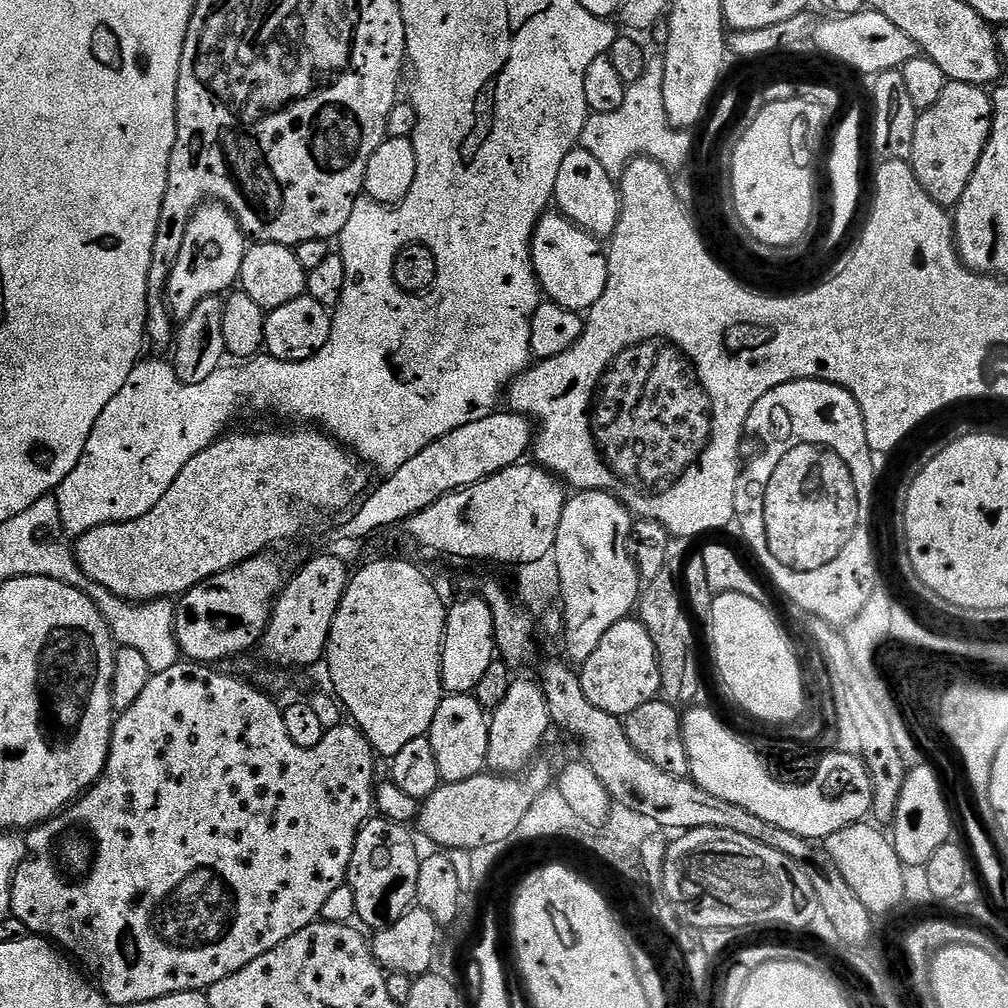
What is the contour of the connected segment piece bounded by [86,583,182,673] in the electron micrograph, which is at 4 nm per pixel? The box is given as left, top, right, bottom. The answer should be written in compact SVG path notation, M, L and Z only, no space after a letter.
M93 583L87 585L86 591L98 606L102 618L106 618L106 622L112 627L112 638L117 645L130 650L138 650L146 658L153 673L170 670L170 666L181 663L182 655L175 634L177 610L175 603L169 599L145 602L124 600L114 596L105 587Z

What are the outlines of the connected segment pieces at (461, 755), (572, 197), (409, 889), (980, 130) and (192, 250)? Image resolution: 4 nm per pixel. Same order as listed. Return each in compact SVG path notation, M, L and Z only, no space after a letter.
M448 694L440 701L438 714L430 722L427 737L430 746L434 746L434 758L438 762L438 774L445 784L466 782L481 775L488 762L489 713L472 694Z
M579 146L570 154L566 154L566 158L562 158L554 204L555 207L560 207L557 208L559 215L597 238L611 237L620 221L620 193L617 181L606 174L606 170L602 170L594 154Z
M372 818L361 828L354 842L354 854L350 858L346 884L354 890L356 915L365 929L389 928L416 904L418 866L422 856L421 853L416 853L416 840L412 837L412 830L411 827L395 824L392 820Z
M948 80L938 102L916 118L910 163L922 190L926 190L926 194L930 194L930 198L942 207L955 209L962 194L966 194L966 186L970 186L970 178L991 133L991 95L979 84Z
M219 202L201 204L186 226L186 238L182 238L182 250L170 274L167 297L168 309L173 317L183 322L194 314L198 302L207 296L220 296L223 288L231 289L240 279L245 251L246 237L236 221L236 215Z

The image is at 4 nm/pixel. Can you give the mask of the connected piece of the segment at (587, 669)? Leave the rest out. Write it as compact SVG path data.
M636 618L610 626L610 630L602 634L602 642L598 642L598 650L586 658L578 675L586 698L590 698L598 710L621 718L638 710L638 706L646 706L646 702L657 699L662 692L660 657L646 626Z

